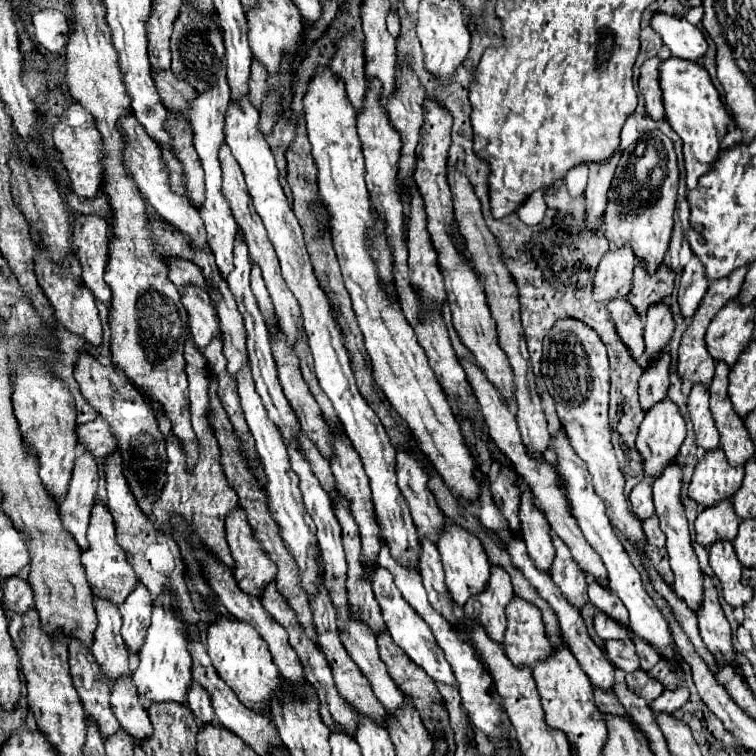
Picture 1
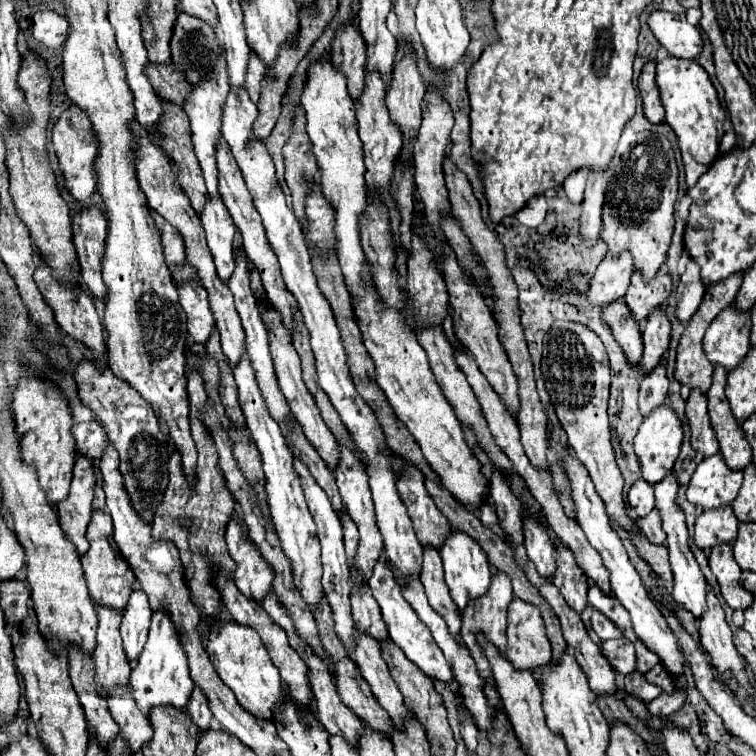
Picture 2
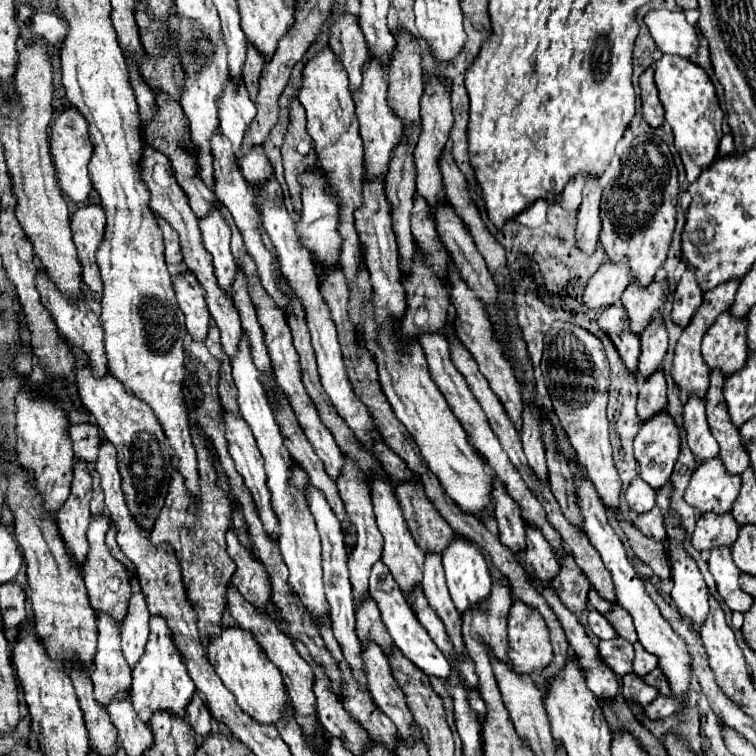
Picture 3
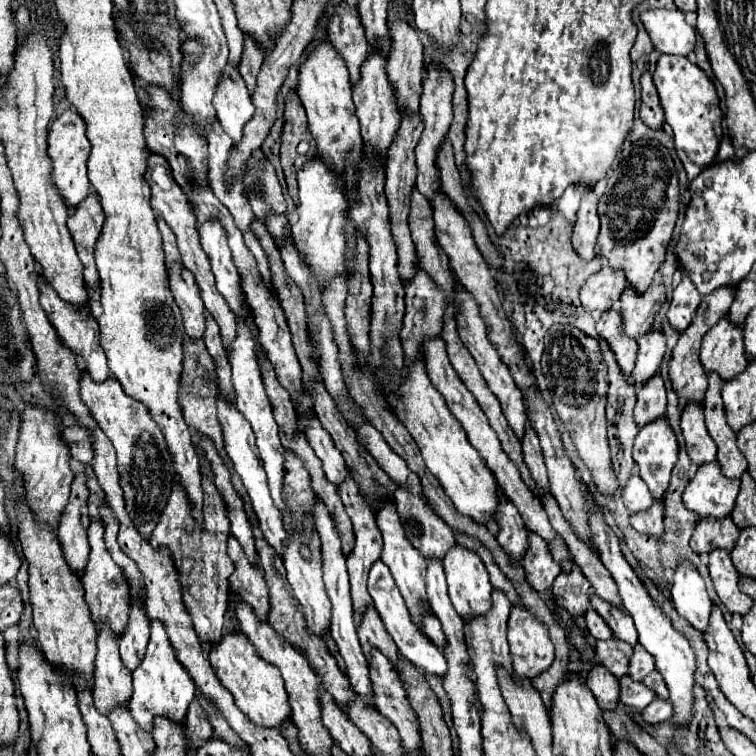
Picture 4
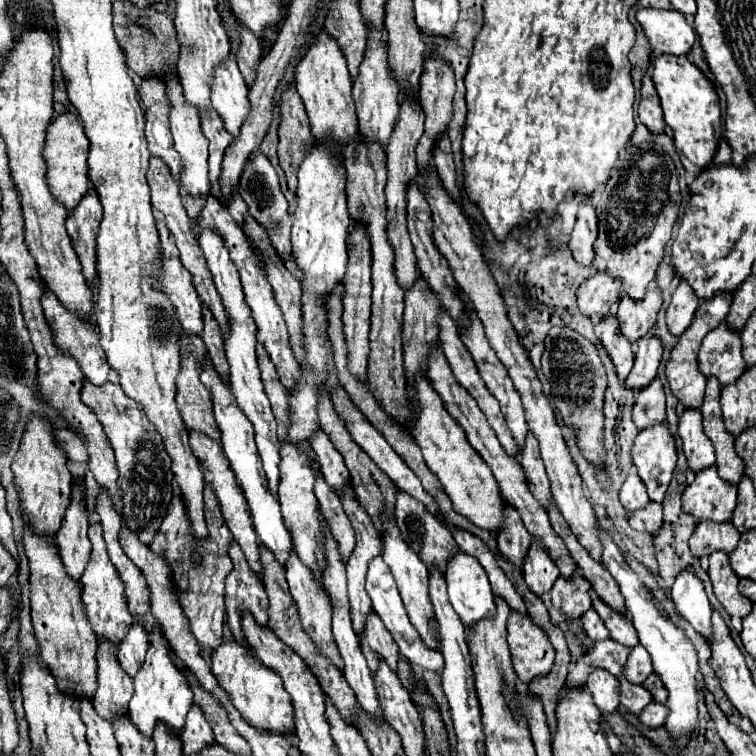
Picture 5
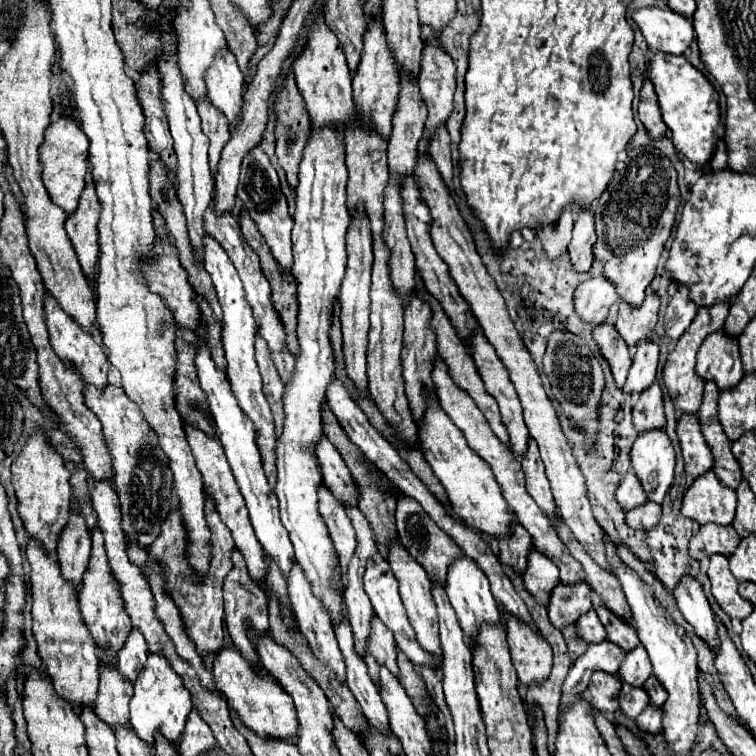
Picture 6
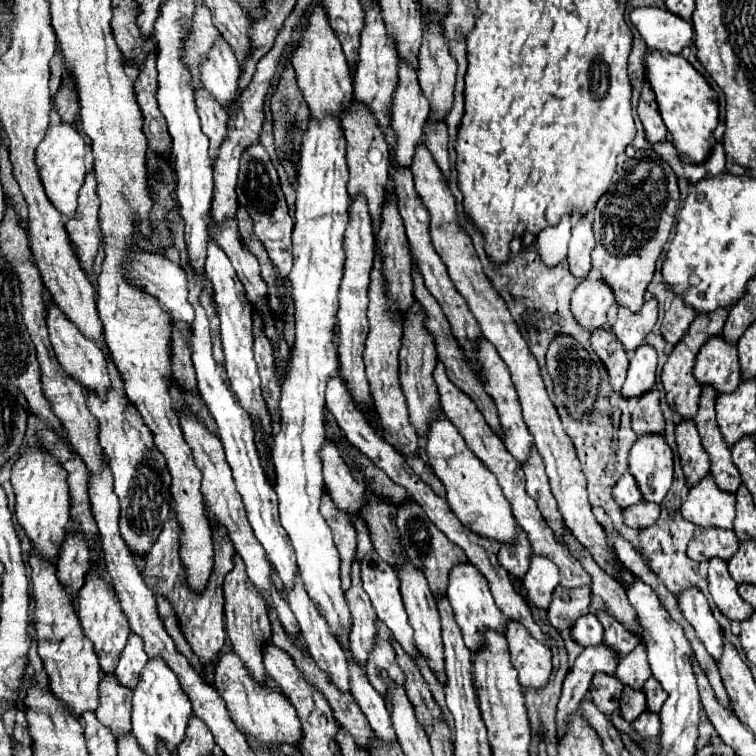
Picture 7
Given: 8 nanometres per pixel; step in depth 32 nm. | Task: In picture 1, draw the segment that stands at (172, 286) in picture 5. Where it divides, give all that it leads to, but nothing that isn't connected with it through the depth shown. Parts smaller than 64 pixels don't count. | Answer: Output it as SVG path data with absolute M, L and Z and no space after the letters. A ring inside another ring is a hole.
M184 288L182 304L190 312L192 336L200 350L204 350L212 342L212 338L224 340L216 308L212 306L212 300L206 292L200 292L200 288Z

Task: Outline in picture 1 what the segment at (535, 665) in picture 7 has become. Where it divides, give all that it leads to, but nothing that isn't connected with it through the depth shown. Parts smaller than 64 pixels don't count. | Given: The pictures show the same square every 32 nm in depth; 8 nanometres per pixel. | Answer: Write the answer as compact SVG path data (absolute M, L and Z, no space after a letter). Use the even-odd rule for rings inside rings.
M514 596L506 606L508 628L504 634L504 652L514 666L532 666L546 658L550 642L544 632L540 610L524 598Z

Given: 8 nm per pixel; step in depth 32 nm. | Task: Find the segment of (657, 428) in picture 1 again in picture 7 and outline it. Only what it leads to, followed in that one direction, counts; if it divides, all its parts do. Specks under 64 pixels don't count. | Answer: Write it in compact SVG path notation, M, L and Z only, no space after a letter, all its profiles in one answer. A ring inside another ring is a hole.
M664 434L640 436L630 450L628 464L644 500L660 504L670 490L674 476L674 452Z

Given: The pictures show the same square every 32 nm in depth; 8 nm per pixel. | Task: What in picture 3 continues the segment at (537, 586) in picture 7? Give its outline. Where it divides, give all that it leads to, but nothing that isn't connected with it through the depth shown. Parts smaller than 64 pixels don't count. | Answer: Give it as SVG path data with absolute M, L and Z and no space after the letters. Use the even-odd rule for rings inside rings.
M526 524L526 556L524 556L524 566L526 570L534 572L538 578L538 588L544 584L550 584L550 580L556 576L560 570L560 564L554 556L552 546L548 544L546 536L536 528Z

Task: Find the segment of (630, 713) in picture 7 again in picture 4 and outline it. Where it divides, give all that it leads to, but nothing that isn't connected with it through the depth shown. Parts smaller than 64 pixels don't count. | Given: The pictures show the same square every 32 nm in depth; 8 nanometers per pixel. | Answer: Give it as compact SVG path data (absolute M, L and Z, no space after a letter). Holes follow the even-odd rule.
M626 676L620 678L620 700L630 706L636 708L638 712L644 710L644 706L648 706L652 700L656 698L656 694L652 694L642 682L634 682Z

